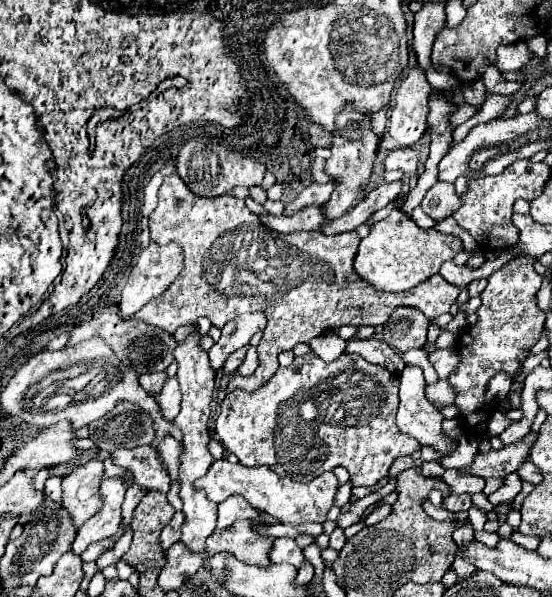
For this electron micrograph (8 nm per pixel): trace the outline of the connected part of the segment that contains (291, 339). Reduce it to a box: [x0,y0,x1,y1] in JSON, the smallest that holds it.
[133,175,461,393]

